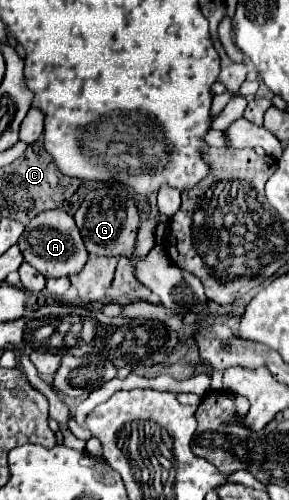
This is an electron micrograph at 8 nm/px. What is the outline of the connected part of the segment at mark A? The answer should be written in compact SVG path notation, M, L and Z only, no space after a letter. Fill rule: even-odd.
M51 209L35 219L25 227L23 237L19 239L19 249L29 265L33 265L45 277L69 277L83 269L89 259L89 253L83 245L81 233L73 221L73 217L61 209Z

